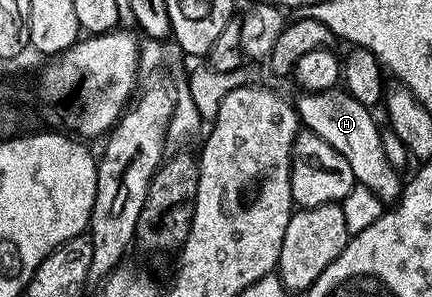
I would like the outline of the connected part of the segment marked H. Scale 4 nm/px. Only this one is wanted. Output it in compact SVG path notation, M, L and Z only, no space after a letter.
M332 89L315 93L304 92L295 108L300 124L310 133L327 139L351 163L354 182L360 188L369 190L383 203L393 203L403 192L403 177L397 174L395 166L385 154L385 141L381 138L381 129L372 117L372 110L354 99L343 89Z

